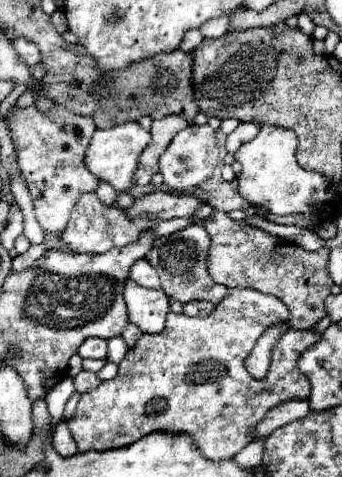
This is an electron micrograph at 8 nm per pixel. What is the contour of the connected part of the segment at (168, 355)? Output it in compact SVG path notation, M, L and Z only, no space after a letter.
M248 287L248 289L230 289L228 297L226 297L208 317L202 317L202 319L200 319L200 317L188 317L188 315L184 315L184 313L172 313L172 311L170 311L168 317L166 317L166 327L164 327L164 331L160 331L160 333L156 333L156 335L144 335L144 337L140 337L136 346L128 350L124 359L118 365L120 375L114 379L102 381L98 388L92 391L92 393L82 395L82 399L80 399L80 403L78 403L78 407L76 407L74 417L68 421L68 427L70 427L70 431L72 431L72 437L74 437L76 443L78 443L78 451L90 451L90 449L94 449L94 451L106 451L106 449L126 447L126 445L138 441L140 437L144 437L144 435L148 435L148 433L152 433L152 431L186 431L186 433L190 433L190 435L198 441L198 447L202 449L202 453L204 453L208 459L234 457L236 453L240 453L240 451L252 441L254 427L266 417L266 413L268 413L270 409L274 409L274 407L278 407L278 405L282 405L282 403L286 403L286 401L292 401L292 399L306 401L306 399L310 397L310 381L306 379L306 375L304 375L302 371L298 371L296 363L298 363L300 355L302 355L306 349L310 349L314 343L320 341L320 333L318 333L318 331L312 331L312 329L308 329L308 331L288 329L288 331L280 337L280 341L276 343L276 347L274 347L274 351L272 351L272 363L270 363L268 375L266 375L264 379L254 379L254 377L246 371L246 367L244 367L244 359L246 359L248 353L252 351L256 339L258 339L270 325L276 325L276 323L288 321L288 319L290 319L290 313L288 313L286 305L282 305L282 301L278 301L278 297L260 293L260 291L250 289L250 287Z

